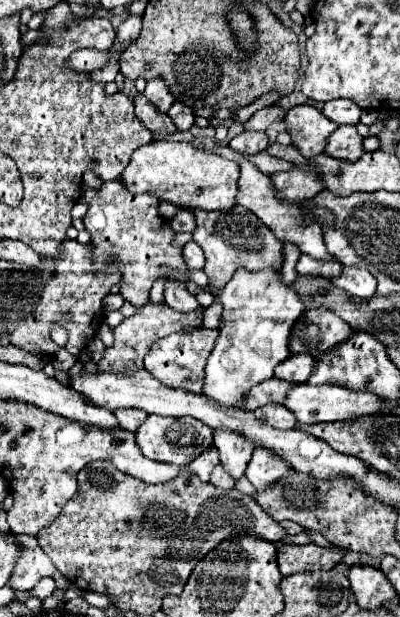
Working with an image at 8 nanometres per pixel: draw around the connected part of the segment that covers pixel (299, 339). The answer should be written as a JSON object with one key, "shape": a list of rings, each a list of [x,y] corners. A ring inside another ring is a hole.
{"shape":[[[323,307],[311,309],[295,323],[289,347],[293,355],[309,353],[317,357],[319,353],[335,349],[335,345],[341,345],[341,341],[347,341],[351,333],[353,329],[335,313],[329,313]]]}

